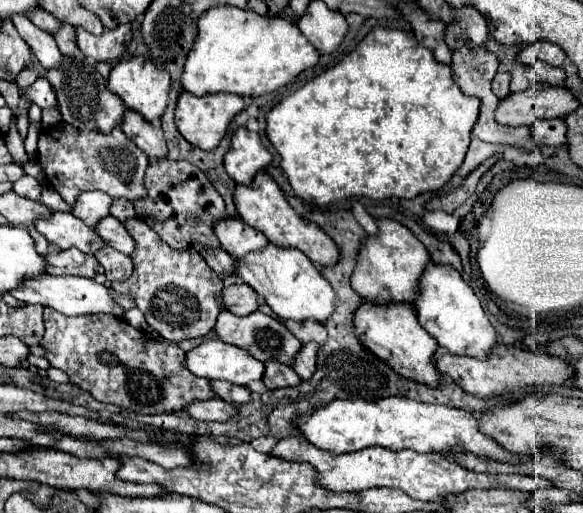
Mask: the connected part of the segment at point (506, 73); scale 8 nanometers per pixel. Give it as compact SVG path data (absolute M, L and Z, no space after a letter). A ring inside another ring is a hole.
M500 69L492 82L493 92L496 93L500 99L502 99L502 94L504 94L504 97L507 97L510 93L509 85L510 69Z

